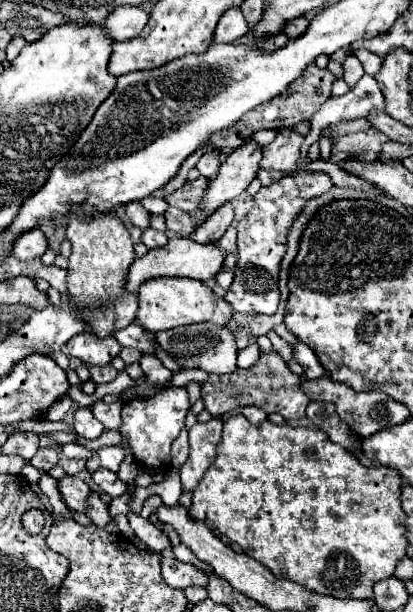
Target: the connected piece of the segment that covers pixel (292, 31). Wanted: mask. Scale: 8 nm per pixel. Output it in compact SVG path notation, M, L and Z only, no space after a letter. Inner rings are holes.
M300 18L300 20L292 20L292 24L288 24L288 28L284 28L284 32L286 32L286 36L290 38L290 40L296 40L300 34L304 34L304 30L308 28L308 20L306 18Z

